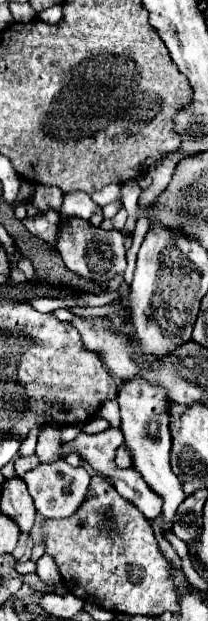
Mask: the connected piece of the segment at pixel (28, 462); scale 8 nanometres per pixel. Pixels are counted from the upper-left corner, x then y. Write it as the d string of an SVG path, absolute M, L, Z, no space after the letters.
M32 454L32 456L22 456L22 458L18 458L16 460L16 472L22 476L24 472L28 472L28 470L32 470L34 466L38 466L40 464L40 460L38 460L38 456L36 454Z

